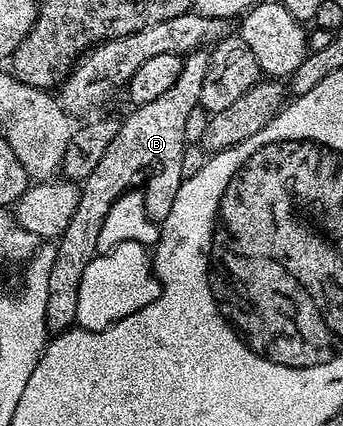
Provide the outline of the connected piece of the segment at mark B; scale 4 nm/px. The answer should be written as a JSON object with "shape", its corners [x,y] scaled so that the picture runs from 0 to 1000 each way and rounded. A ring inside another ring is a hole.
{"shape":[[[586,115],[557,120],[536,131],[531,171],[507,209],[472,218],[437,246],[385,251],[373,272],[359,272],[344,312],[332,312],[332,331],[321,331],[309,359],[297,359],[297,378],[239,425],[227,491],[216,491],[216,509],[204,509],[204,528],[160,563],[163,601],[157,624],[146,631],[146,678],[134,697],[134,763],[143,779],[184,782],[222,756],[227,735],[227,683],[239,662],[239,641],[286,596],[286,547],[321,486],[370,448],[405,441],[440,411],[478,401],[478,430],[493,451],[522,444],[534,423],[534,354],[542,343],[542,275],[569,251],[583,249],[589,228],[589,190],[601,181],[601,162],[612,162],[609,122]]]}

